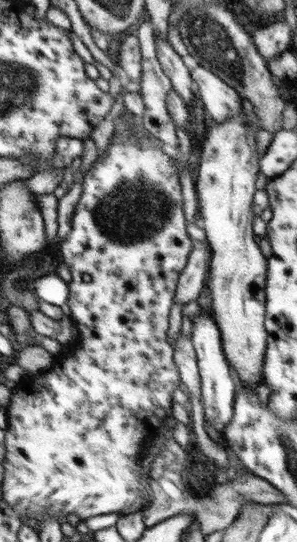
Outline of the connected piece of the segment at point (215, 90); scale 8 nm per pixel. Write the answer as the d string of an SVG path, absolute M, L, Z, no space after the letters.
M191 66L189 75L198 86L203 110L208 111L214 122L224 122L241 112L240 98L230 85L204 66Z

